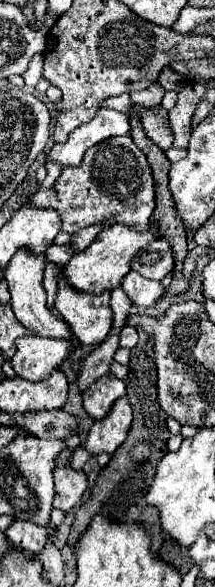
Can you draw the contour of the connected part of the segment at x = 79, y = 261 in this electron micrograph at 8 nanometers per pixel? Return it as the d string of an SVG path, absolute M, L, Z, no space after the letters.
M120 225L100 231L90 247L86 247L82 253L74 255L62 267L66 285L70 285L76 291L84 291L84 293L92 293L92 295L100 295L104 291L112 291L112 289L120 287L124 275L130 271L130 259L134 259L138 249L146 247L146 243L150 243L150 239L156 239L152 227L144 233L140 233L134 227L120 227Z

